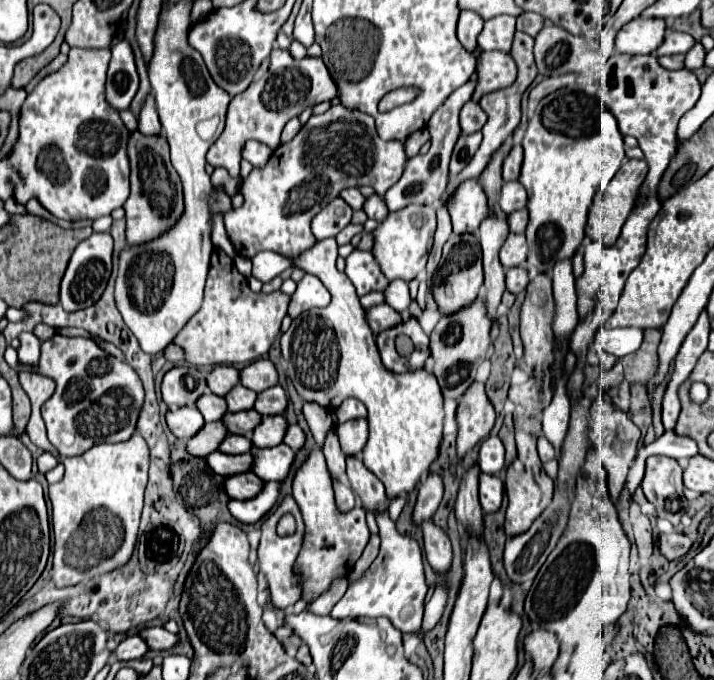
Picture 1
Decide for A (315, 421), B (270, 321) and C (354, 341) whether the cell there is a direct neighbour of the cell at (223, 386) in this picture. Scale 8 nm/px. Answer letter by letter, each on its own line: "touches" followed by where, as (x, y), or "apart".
A: apart
B: touches (225, 364)
C: apart

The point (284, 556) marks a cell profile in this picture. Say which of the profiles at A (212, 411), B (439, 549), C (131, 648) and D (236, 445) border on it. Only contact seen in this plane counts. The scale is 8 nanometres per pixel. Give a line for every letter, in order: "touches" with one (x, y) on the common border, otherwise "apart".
A: apart
B: apart
C: apart
D: apart

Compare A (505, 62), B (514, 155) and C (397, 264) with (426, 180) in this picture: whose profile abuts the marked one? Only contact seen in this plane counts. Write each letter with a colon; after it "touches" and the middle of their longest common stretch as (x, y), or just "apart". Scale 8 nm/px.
A: touches (473, 91)
B: apart
C: touches (412, 203)

